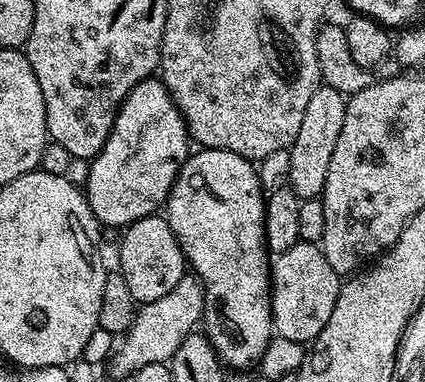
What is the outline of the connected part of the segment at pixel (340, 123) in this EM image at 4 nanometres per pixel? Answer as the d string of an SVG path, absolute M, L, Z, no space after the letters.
M325 84L319 85L316 92L312 92L312 100L308 100L308 108L304 112L304 121L300 123L300 132L296 132L296 140L290 145L288 157L290 157L290 178L288 185L298 193L299 198L317 198L324 188L324 180L328 180L328 164L332 164L332 152L336 148L336 136L340 136L340 128L344 128L344 112L346 111L347 95L336 92L336 88L328 88Z

